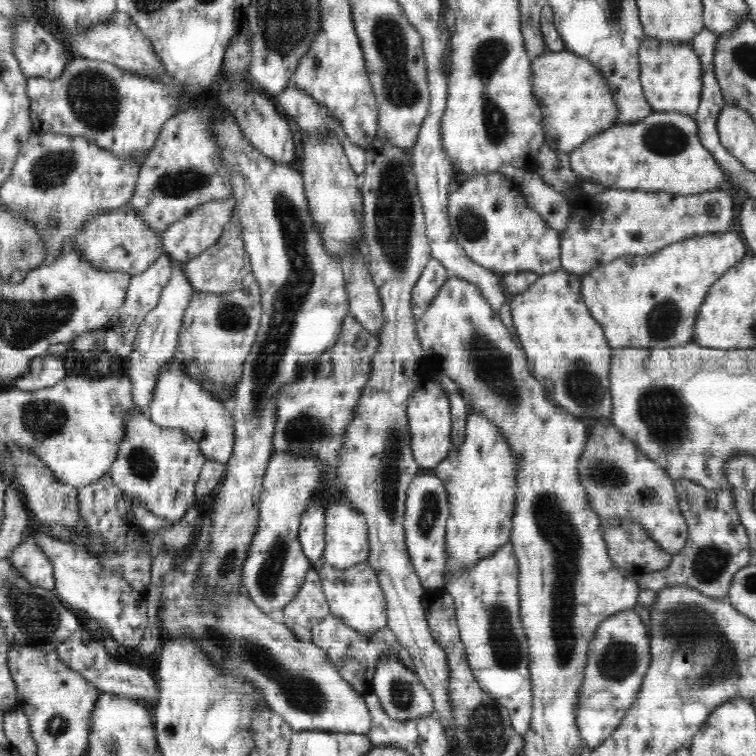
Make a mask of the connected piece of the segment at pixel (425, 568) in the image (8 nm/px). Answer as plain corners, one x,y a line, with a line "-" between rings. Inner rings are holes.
434,474
415,476
409,484
405,500
405,543
414,570
426,591
444,589
446,575
446,528
449,500
443,480

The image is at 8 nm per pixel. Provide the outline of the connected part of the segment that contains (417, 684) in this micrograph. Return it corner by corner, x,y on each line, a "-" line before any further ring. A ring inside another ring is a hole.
390,654
381,656
369,691
378,696
385,713
396,721
421,719
435,712
434,702
428,690
415,672
408,669
397,656

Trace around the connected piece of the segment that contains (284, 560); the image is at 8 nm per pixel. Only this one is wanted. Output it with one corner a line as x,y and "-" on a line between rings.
274,450
264,478
260,496
258,530
250,542
244,560
242,591
262,609
265,615
283,608
297,595
312,563
302,551
298,540
300,520
314,490
322,486
324,465
318,458
299,458
292,453

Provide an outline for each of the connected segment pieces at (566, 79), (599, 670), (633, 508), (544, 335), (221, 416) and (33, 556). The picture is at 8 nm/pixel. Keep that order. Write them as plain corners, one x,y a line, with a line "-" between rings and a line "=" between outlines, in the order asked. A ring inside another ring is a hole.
570,51
545,52
532,59
532,91
544,114
544,140
556,151
570,154
585,140
616,123
618,107
610,85
594,63
=
634,608
617,612
601,622
589,644
585,678
579,691
576,708
577,726
581,733
580,737
584,739
587,752
594,750
602,744
603,740
610,738
614,730
622,723
626,711
636,701
640,693
650,664
650,635
=
598,423
589,428
588,440
578,464
578,481
586,493
590,507
602,523
624,519
640,523
662,550
676,554
688,540
688,525
678,506
675,482
666,469
646,457
637,444
614,426
=
562,268
556,273
539,275
524,292
511,296
509,304
529,371
542,383
556,406
578,418
609,418
612,412
609,372
613,350
606,341
604,329
582,301
581,277
=
172,358
157,378
150,401
148,416
162,428
180,428
186,431
200,447
207,460
228,464
232,458
235,438
230,407
204,391
198,381
184,375
182,363
=
32,539
24,540
10,552
10,561
22,577
38,587
54,589
54,567
42,551
42,547

